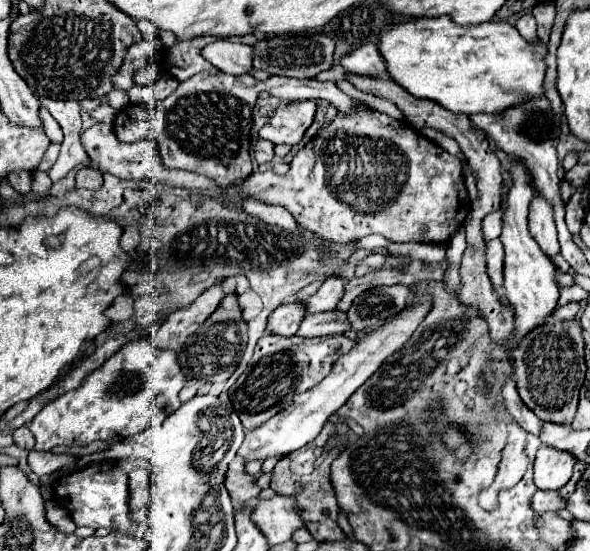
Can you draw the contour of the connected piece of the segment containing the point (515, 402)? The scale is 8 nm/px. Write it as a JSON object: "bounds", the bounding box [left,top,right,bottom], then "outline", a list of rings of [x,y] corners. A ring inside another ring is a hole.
{"bounds":[502,377,542,435],"outline":[[[506,377],[506,381],[504,381],[502,399],[504,399],[506,411],[520,423],[520,427],[534,433],[534,435],[538,435],[538,431],[542,427],[542,421],[522,403],[522,399],[520,399],[520,395],[516,391],[516,383],[512,381],[512,377]]]}

